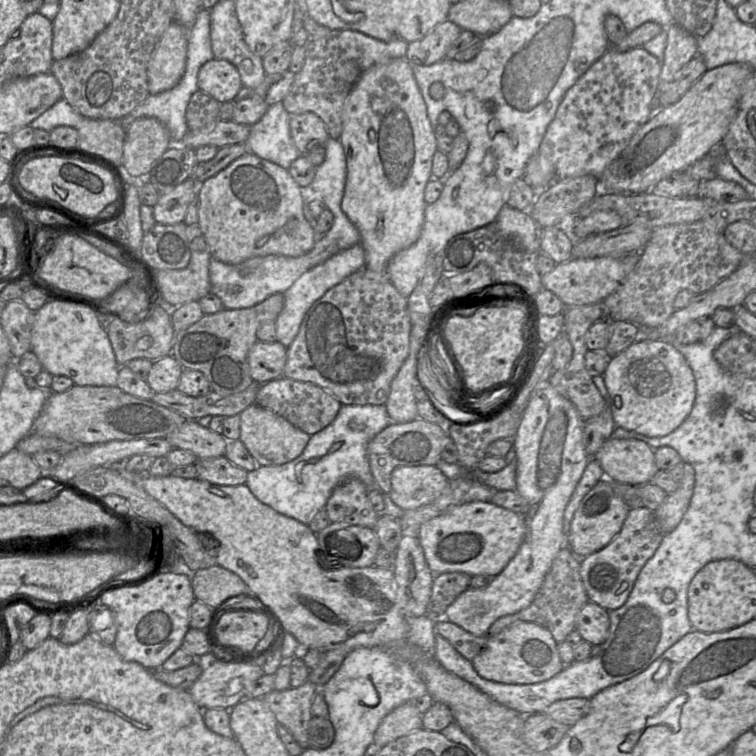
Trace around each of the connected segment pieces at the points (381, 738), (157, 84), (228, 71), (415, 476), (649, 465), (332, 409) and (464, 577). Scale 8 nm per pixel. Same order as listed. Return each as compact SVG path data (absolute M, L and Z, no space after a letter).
M408 701L386 715L374 734L373 743L384 747L388 743L422 728L421 714L415 701Z
M173 21L161 36L147 67L151 95L174 88L185 73L188 30Z
M212 59L198 73L198 88L219 103L233 102L243 85L237 68L227 60Z
M400 466L391 473L389 496L401 509L414 510L437 499L448 483L436 466Z
M610 437L595 457L609 480L639 486L658 472L654 449L637 439Z
M284 376L261 384L256 393L255 404L273 411L309 435L328 426L335 419L342 405L327 390L312 383Z
M462 572L437 574L433 581L430 610L444 617L446 609L469 588L472 577Z

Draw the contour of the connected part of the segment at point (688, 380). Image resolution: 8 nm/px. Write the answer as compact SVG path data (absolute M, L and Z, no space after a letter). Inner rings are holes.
M636 340L609 359L603 378L615 425L648 437L663 437L677 429L690 414L696 398L692 369L666 341Z

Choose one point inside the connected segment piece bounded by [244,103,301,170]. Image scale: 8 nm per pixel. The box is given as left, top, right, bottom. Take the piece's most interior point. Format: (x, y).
(270, 139)

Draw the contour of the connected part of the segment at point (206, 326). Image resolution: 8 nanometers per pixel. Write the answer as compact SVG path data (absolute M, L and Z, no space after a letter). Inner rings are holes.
M275 293L249 308L224 308L214 314L204 314L187 329L176 332L171 355L184 369L203 373L212 391L226 396L241 392L254 382L249 371L248 353L258 341L256 332L264 322L275 321L283 306L283 293Z

